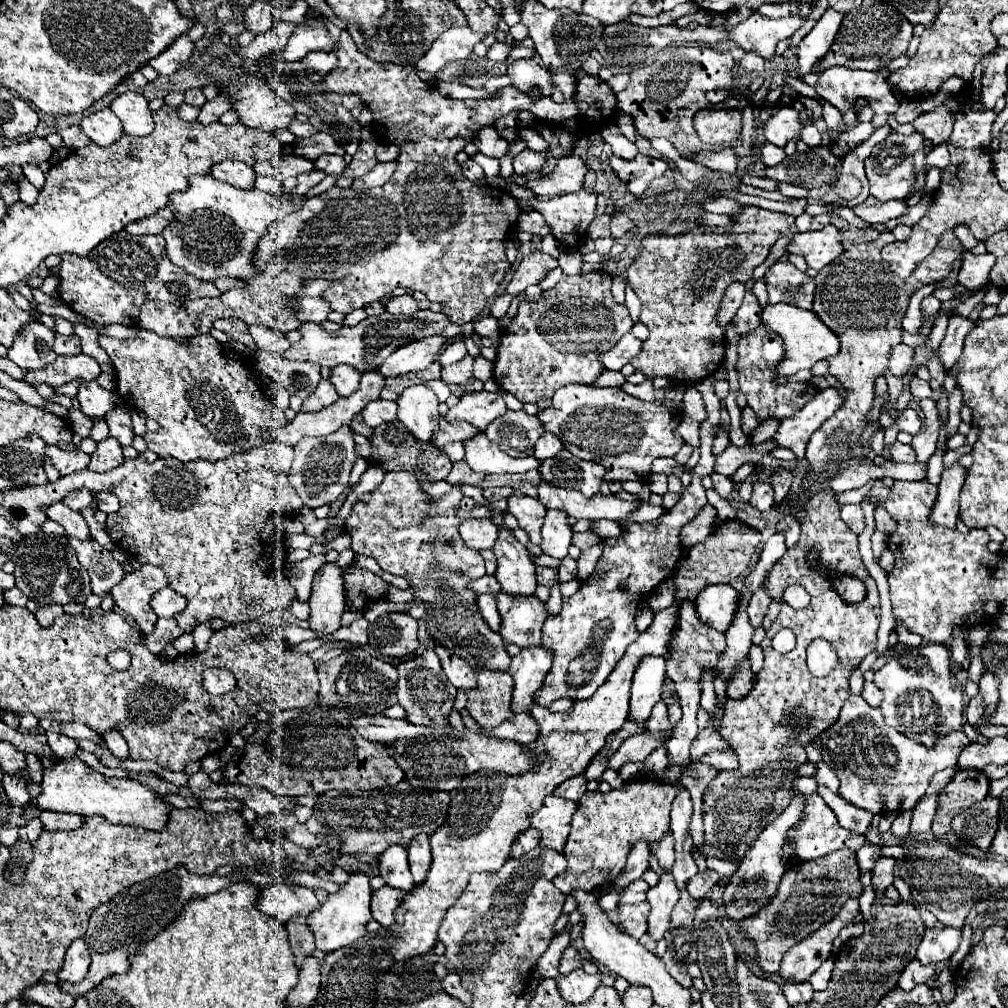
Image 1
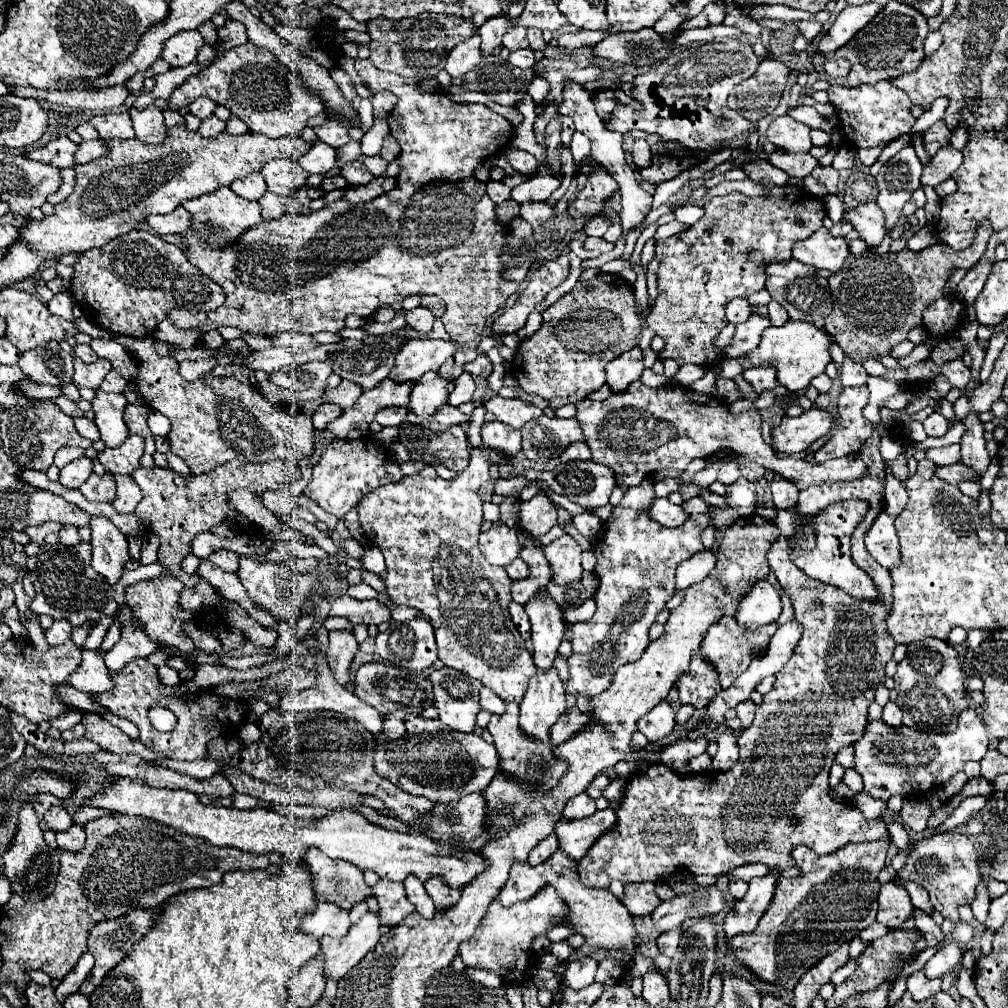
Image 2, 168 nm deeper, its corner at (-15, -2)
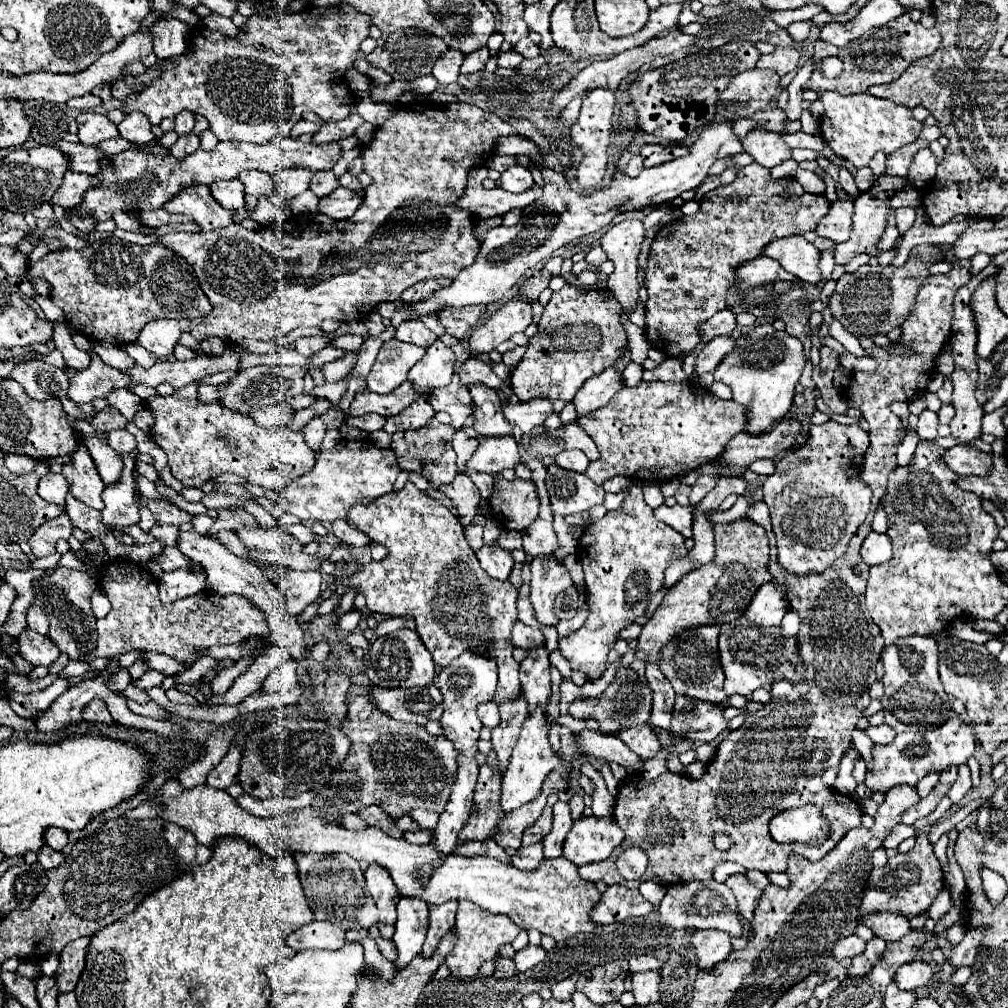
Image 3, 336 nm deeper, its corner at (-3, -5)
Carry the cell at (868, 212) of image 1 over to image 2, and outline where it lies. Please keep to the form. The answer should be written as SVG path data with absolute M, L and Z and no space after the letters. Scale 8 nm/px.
M862 202L856 208L850 208L842 216L844 222L852 224L858 236L868 246L880 246L884 240L884 214L874 202Z

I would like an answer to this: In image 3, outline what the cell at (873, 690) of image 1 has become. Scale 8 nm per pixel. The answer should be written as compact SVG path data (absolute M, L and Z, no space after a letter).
M882 723L882 725L868 725L866 727L866 735L872 739L872 743L884 745L884 743L890 743L896 733L894 733L894 729L890 725Z

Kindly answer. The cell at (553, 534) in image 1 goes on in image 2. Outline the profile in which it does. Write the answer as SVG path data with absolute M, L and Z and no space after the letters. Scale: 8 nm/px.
M562 534L544 548L544 554L552 570L550 578L556 584L568 584L582 578L582 566L580 566L582 548L572 536Z

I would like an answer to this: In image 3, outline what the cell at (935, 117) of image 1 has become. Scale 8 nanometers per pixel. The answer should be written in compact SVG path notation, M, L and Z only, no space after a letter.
M916 141L916 143L910 143L910 145L902 147L900 151L894 151L894 153L888 157L886 173L888 173L888 175L900 175L900 177L908 175L908 169L910 169L910 165L912 165L912 159L914 159L914 155L916 155L916 151L918 151L920 147L922 147L920 141Z

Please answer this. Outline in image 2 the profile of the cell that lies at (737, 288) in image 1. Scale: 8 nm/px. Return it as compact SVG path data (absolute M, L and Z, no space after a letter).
M734 298L726 304L726 318L732 324L740 324L740 322L748 320L750 314L752 314L752 308L750 308L748 300L744 300L744 298Z

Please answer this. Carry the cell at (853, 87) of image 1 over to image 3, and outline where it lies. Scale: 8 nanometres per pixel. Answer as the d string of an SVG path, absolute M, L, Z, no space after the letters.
M824 91L818 101L822 101L824 105L824 117L820 119L824 141L836 155L846 159L856 169L868 167L876 151L884 151L888 155L902 145L912 143L922 131L920 121L912 117L912 111L908 107L874 97L870 93L856 93L844 97L834 91Z

